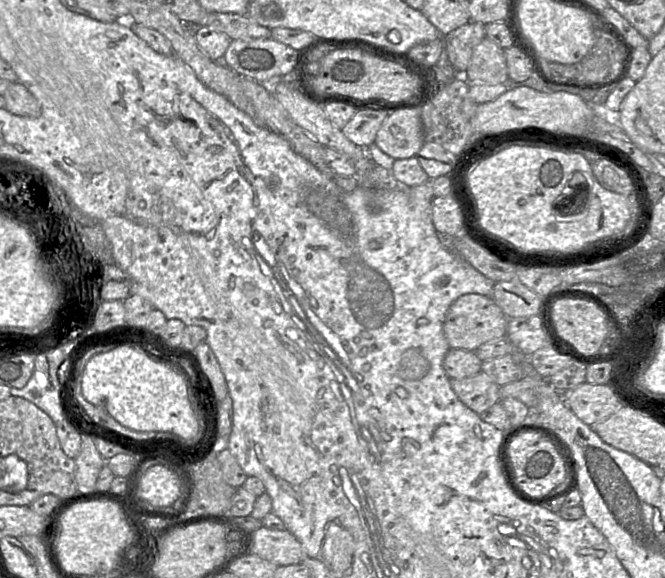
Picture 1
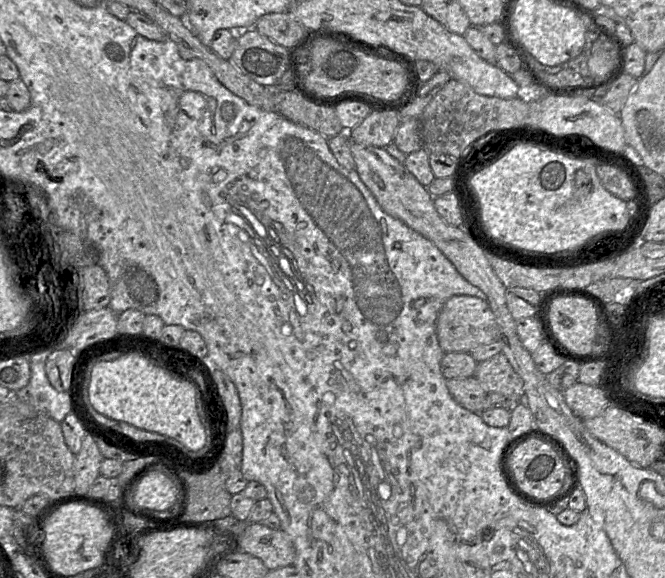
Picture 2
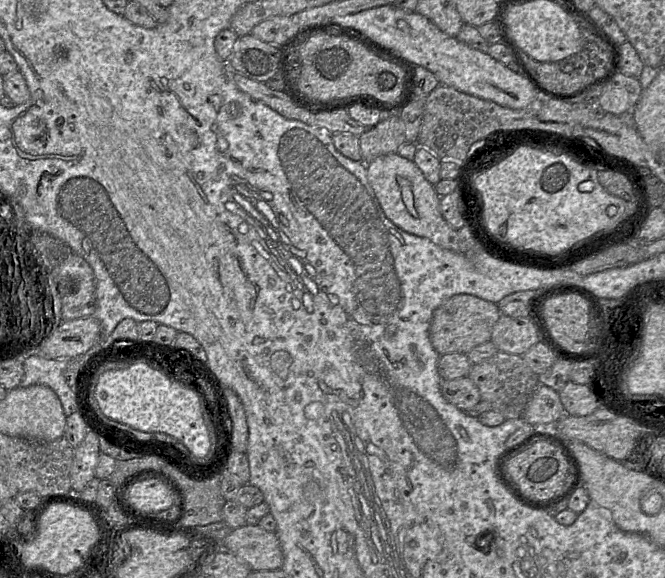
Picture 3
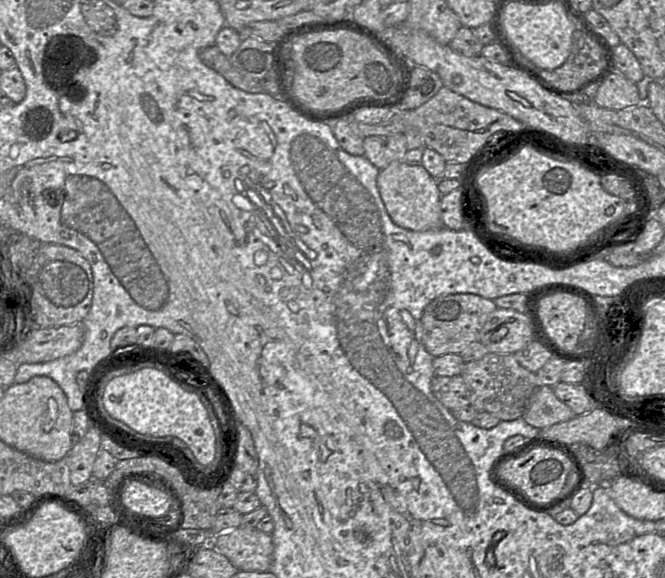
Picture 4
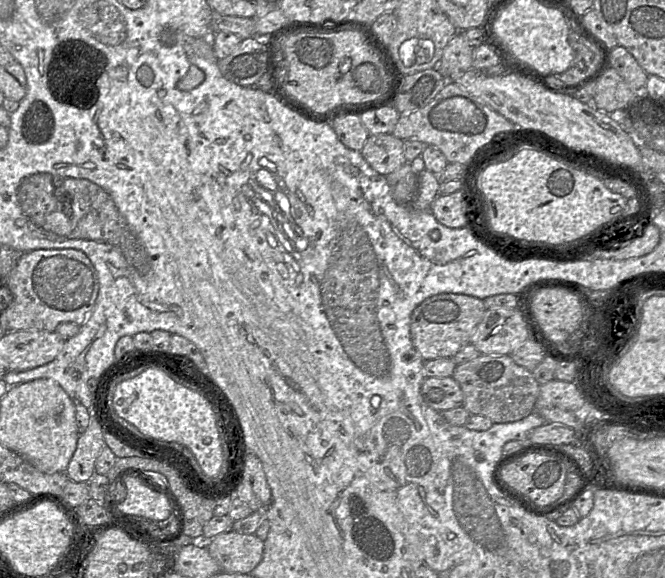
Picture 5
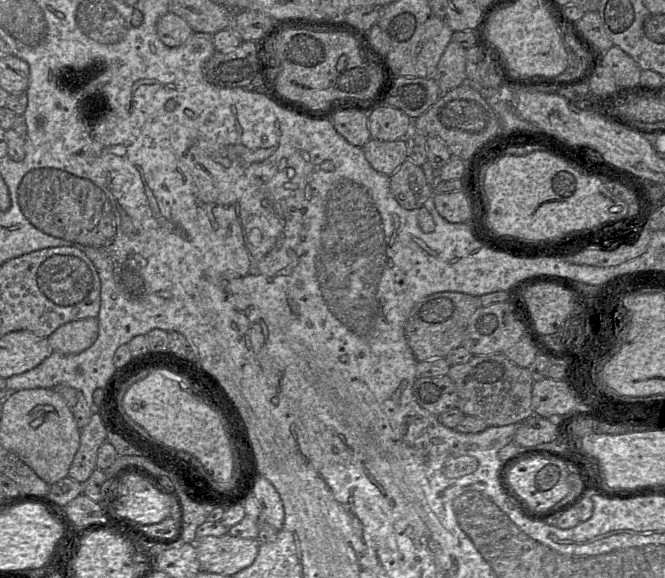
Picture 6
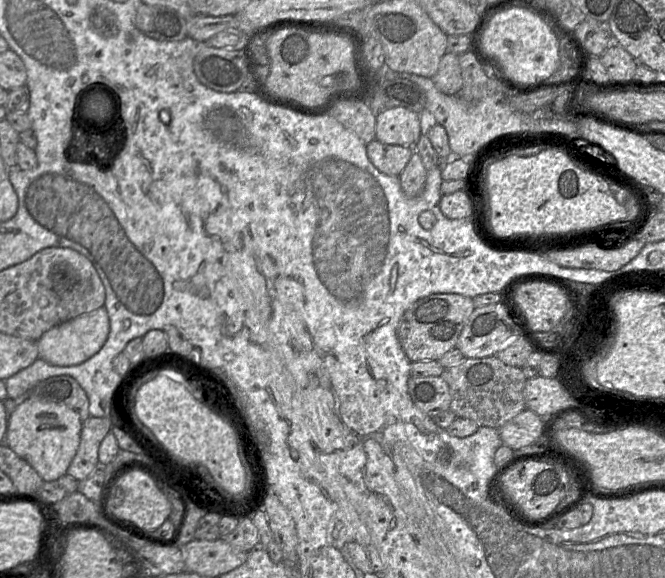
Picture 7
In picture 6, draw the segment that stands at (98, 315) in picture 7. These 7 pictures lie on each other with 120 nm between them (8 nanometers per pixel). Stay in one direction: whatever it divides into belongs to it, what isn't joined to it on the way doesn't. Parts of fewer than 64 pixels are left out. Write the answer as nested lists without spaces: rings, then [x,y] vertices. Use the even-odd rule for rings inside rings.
[[[97,317],[68,322],[47,337],[53,352],[79,354],[94,344],[98,336]]]

